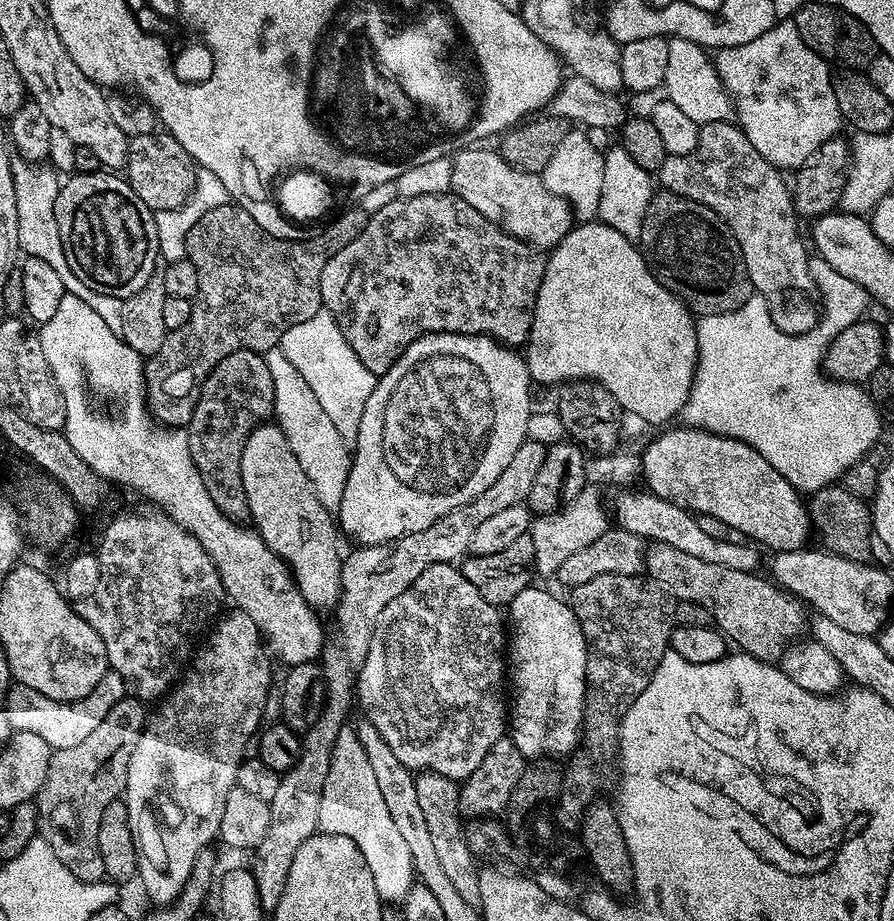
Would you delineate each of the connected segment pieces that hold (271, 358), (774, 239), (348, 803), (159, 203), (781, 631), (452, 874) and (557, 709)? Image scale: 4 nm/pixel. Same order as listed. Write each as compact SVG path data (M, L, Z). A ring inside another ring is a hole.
M279 347L272 348L264 356L266 366L270 368L270 379L274 382L274 420L284 431L286 442L290 442L290 450L296 452L298 463L306 470L306 478L310 478L310 486L314 486L314 494L330 510L339 509L342 502L342 490L346 490L346 478L350 474L352 452L349 445L338 434L334 422L322 410L318 398L314 398L314 390L306 386L306 378L294 370L290 358L281 352Z
M732 120L710 122L700 125L698 146L690 150L690 154L667 156L658 173L658 184L663 191L673 192L687 200L696 200L705 204L734 234L738 246L742 250L742 262L746 262L746 270L750 274L755 295L766 302L770 310L770 318L784 332L792 336L800 336L815 328L820 318L822 305L820 292L812 277L809 245L800 237L801 221L796 215L796 207L792 201L792 190L789 181L784 181L785 173L775 168L754 146L750 146L750 138L740 129L739 123Z
M346 726L334 742L330 772L326 774L326 786L322 790L322 806L318 806L318 829L326 834L342 834L362 850L362 858L366 858L366 866L374 874L374 886L381 901L403 901L412 889L410 850L386 810L386 801L378 791L378 781L366 758L366 750L362 750L362 742L358 742L355 727Z
M167 130L133 136L128 141L126 179L153 213L179 210L184 207L194 188L194 162Z
M655 542L647 545L644 572L673 601L685 600L704 606L713 616L715 627L748 656L765 662L779 661L789 644L805 635L810 620L805 605L771 579L763 580L756 572L730 570L730 566L702 562L702 558L693 558L675 546Z
M427 770L421 771L415 777L416 789L418 790L418 803L421 805L422 814L426 817L426 826L430 829L430 839L434 845L436 857L454 885L454 890L462 894L462 898L472 905L480 902L480 872L476 864L477 857L472 856L464 837L462 813L460 811L459 785L445 776Z
M536 587L524 588L522 594L512 599L506 608L510 621L510 643L506 648L506 664L510 669L510 738L528 762L556 758L552 756L568 758L576 751L580 742L580 728L584 725L584 695L588 685L588 647L571 603L567 599L559 600L544 588Z

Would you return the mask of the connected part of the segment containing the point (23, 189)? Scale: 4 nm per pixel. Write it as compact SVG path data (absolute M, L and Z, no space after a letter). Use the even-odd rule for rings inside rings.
M13 155L12 161L10 162L10 170L12 171L12 177L14 178L14 194L16 195L16 201L18 202L18 242L21 251L27 256L41 257L44 262L49 263L50 266L57 270L58 278L62 281L65 294L62 301L58 302L58 307L54 310L54 314L50 318L41 323L39 327L39 342L42 345L42 351L45 352L46 362L50 364L51 372L54 374L54 378L58 382L60 393L64 398L64 405L66 406L66 422L63 426L64 437L70 442L70 446L74 446L74 450L78 452L78 458L82 458L82 462L86 462L92 467L99 476L103 476L105 480L109 482L115 482L117 480L120 484L125 484L128 488L133 488L136 492L141 492L148 500L153 500L153 505L159 506L163 511L167 512L173 520L176 520L183 526L187 532L194 534L194 538L198 538L198 542L202 542L202 546L206 550L206 554L210 554L210 558L214 562L214 566L218 570L218 574L222 578L222 586L226 593L229 601L233 600L235 607L241 612L250 614L250 618L254 618L254 622L258 626L260 635L266 645L267 651L272 652L277 656L278 659L284 663L284 666L291 666L293 664L301 664L302 662L316 662L321 659L324 646L326 643L326 632L324 636L324 628L320 625L317 609L313 608L307 600L304 599L304 593L301 592L296 581L293 580L291 572L288 570L287 564L280 559L278 554L274 554L270 550L270 546L264 544L264 539L260 536L260 533L256 531L255 527L245 526L243 523L231 520L222 510L218 510L217 503L214 502L214 498L210 498L210 493L206 491L206 486L202 483L202 474L198 474L198 466L194 466L194 458L190 458L190 442L188 441L188 434L184 428L169 428L168 425L161 425L152 416L151 411L145 406L146 396L144 387L144 366L145 359L133 348L130 348L128 344L123 341L120 336L122 332L122 303L123 301L114 298L113 296L100 294L96 290L91 290L90 286L86 286L84 282L78 280L75 277L74 272L70 270L69 263L66 262L65 251L62 250L61 235L58 229L57 218L54 216L54 204L57 202L58 194L60 193L60 186L62 183L61 177L58 175L55 168L51 166L41 166L39 163L28 163L20 155ZM88 372L96 375L97 386L104 390L106 393L112 396L122 396L126 394L126 416L114 416L110 417L104 412L98 412L93 406L90 400L90 394L88 392Z

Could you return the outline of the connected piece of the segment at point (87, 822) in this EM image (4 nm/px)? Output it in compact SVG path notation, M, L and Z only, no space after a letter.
M135 698L119 700L114 706L114 710L110 710L110 714L106 714L106 718L102 718L102 723L84 741L78 742L74 746L55 749L50 758L50 766L46 770L46 782L42 782L40 794L34 801L38 814L40 815L39 839L45 840L50 846L50 850L54 850L54 854L58 854L58 862L62 862L62 866L66 866L66 870L70 870L70 874L74 874L74 878L78 878L87 884L93 884L94 882L105 879L104 867L102 866L102 854L98 851L98 825L102 822L102 813L105 812L106 806L110 806L110 802L119 800L124 795L126 774L130 770L130 757L134 755L134 746L138 746L138 738L144 732L144 725L146 723L146 712L144 716L144 708L145 705Z

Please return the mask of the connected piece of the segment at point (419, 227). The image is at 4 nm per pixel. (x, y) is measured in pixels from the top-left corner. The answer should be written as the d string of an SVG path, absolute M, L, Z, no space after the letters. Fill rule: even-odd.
M439 192L438 194L422 194L418 198L406 198L405 196L391 200L382 210L371 213L358 238L354 242L346 242L338 254L326 262L322 270L322 305L338 322L346 342L350 342L350 350L358 354L358 359L362 361L362 366L370 370L377 376L382 377L394 362L411 346L419 336L425 336L427 332L457 332L467 336L491 336L492 339L500 341L505 346L520 346L525 343L530 334L530 326L534 318L534 302L538 298L538 286L542 286L542 274L544 273L543 255L536 253L537 249L533 245L527 244L525 240L519 240L504 231L499 224L490 222L474 210L466 201L457 198L452 194Z

